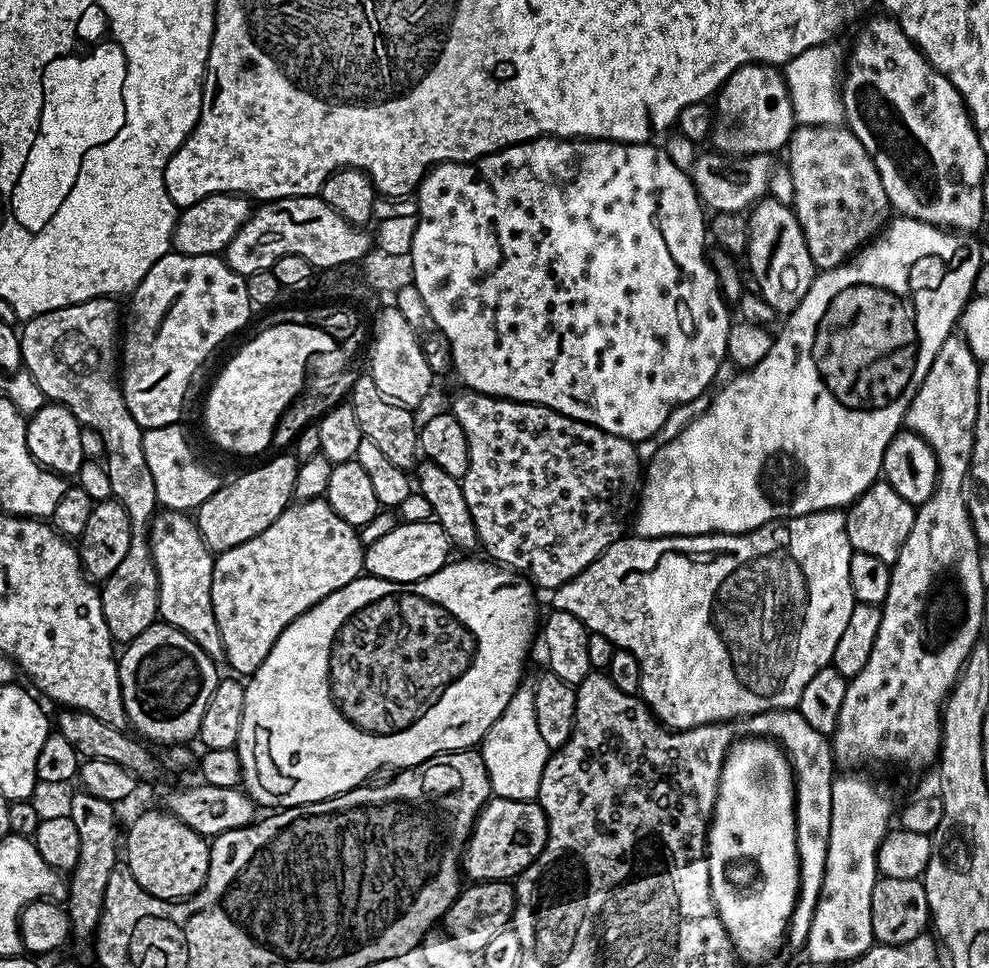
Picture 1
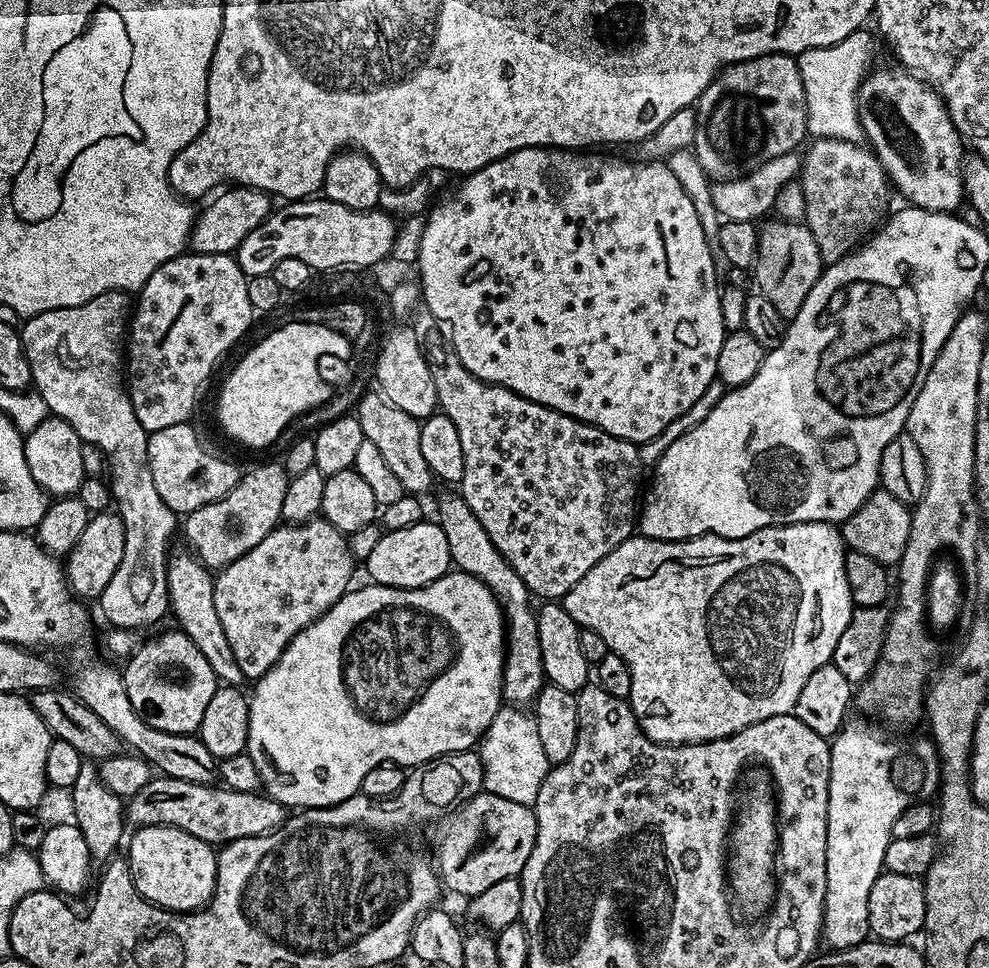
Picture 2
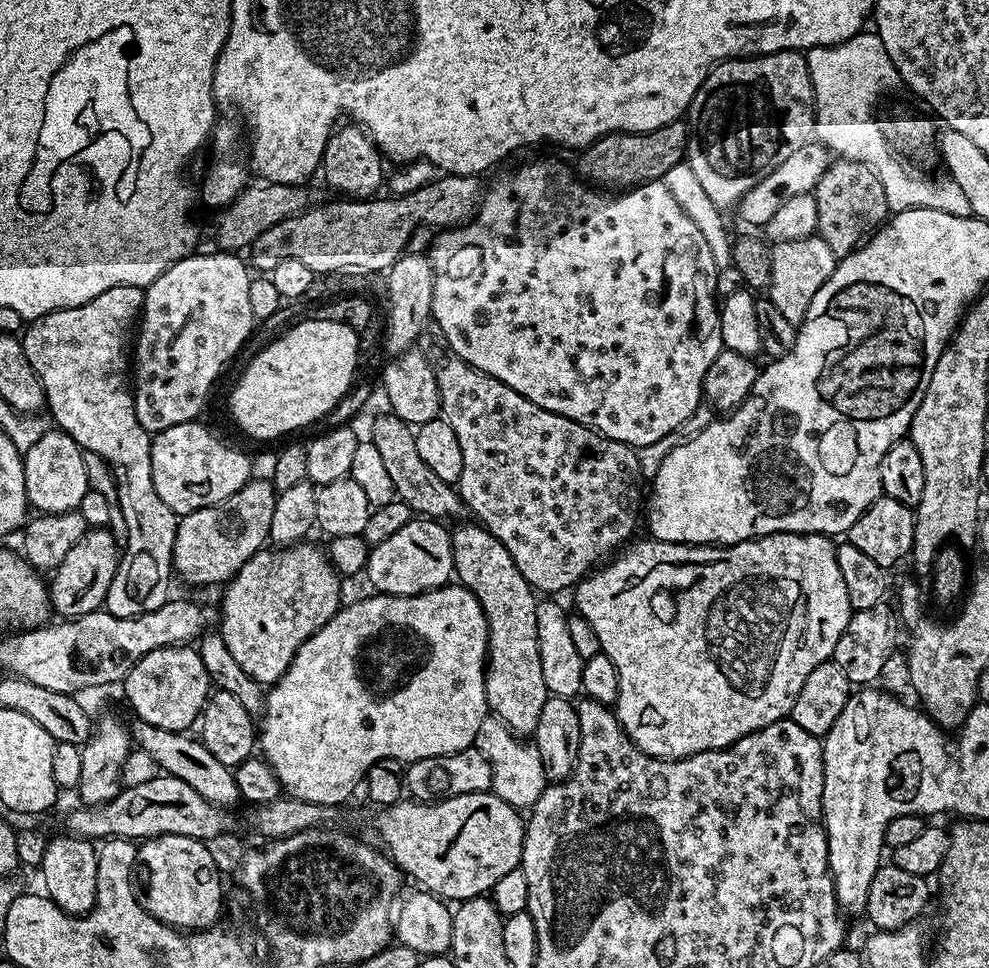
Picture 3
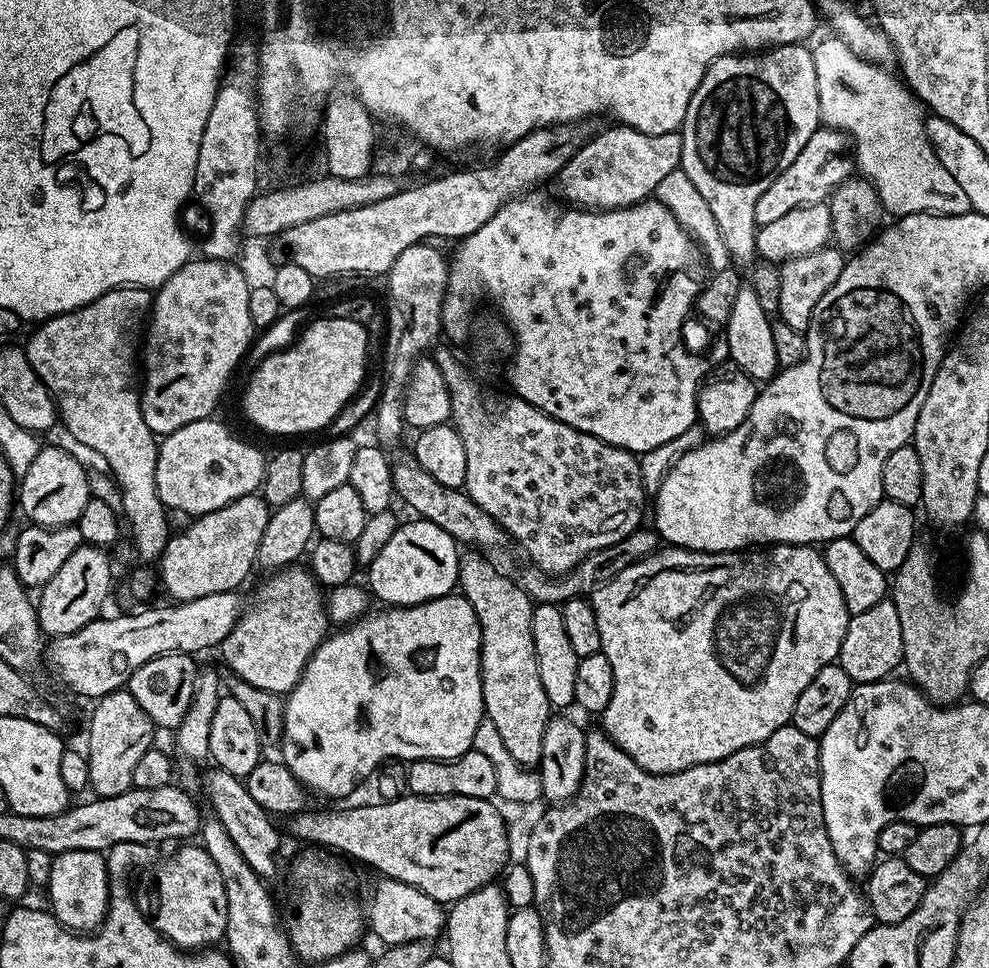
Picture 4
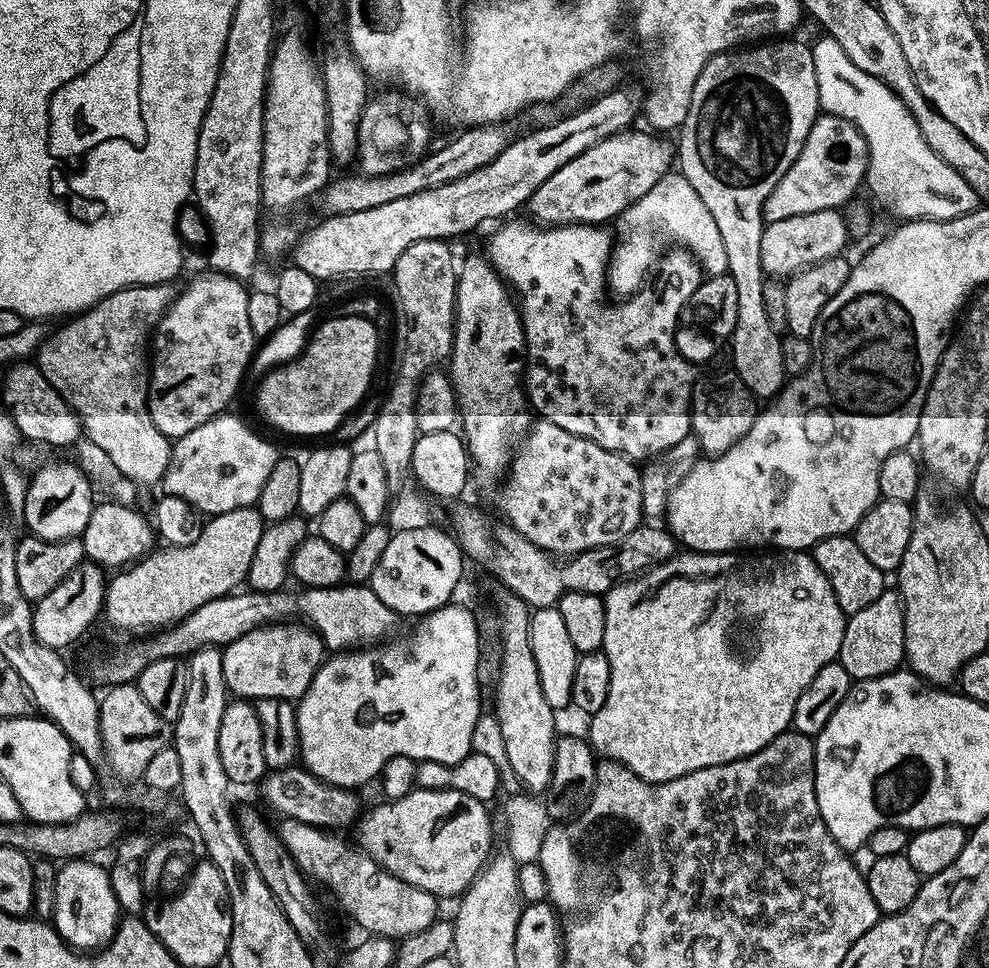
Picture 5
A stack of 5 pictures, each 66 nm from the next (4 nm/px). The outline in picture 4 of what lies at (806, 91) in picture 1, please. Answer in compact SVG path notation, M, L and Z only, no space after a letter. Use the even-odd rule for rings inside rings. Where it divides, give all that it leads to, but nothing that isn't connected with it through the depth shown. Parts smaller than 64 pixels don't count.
M827 39L811 49L817 75L820 119L827 127L835 128L850 138L854 145L855 167L863 179L876 187L885 213L889 217L899 218L919 212L935 212L937 216L957 216L969 212L970 198L966 198L962 186L954 182L950 170L938 162L924 129L926 116L920 113L922 105L906 87L903 79L899 75L891 76L893 73L887 68L858 58L858 54L854 54L854 50L850 50L850 46L841 40Z

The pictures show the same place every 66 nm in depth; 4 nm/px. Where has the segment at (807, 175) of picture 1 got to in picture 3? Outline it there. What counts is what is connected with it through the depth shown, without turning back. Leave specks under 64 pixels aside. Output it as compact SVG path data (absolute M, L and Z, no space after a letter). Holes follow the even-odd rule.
M836 158L818 178L814 189L818 202L818 226L816 232L837 258L855 252L881 224L889 219L886 190L878 182L878 174L862 162Z

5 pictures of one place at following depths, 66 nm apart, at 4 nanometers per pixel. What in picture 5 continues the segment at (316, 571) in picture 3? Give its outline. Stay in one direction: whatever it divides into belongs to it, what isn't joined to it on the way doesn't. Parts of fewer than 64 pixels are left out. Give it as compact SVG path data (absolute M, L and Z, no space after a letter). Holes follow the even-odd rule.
M296 622L270 624L242 634L222 648L222 678L233 697L249 702L278 698L299 701L308 693L310 682L326 659L320 635Z

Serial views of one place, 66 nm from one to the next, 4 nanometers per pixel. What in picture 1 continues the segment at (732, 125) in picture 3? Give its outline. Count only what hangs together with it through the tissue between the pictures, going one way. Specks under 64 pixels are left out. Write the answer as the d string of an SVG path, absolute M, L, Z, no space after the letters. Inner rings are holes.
M748 64L735 71L718 91L709 139L715 151L727 156L772 154L787 145L795 127L793 104L783 73L775 65Z

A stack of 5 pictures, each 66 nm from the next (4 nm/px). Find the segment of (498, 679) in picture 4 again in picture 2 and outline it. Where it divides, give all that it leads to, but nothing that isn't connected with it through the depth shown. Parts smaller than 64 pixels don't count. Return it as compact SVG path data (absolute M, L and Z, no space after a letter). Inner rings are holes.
M452 492L446 493L436 504L436 516L435 519L439 523L442 534L446 534L446 546L450 550L452 564L459 571L470 574L485 584L496 596L496 601L500 603L500 609L504 611L506 647L504 650L504 677L500 683L503 699L512 706L531 705L546 683L542 666L542 646L538 642L537 609L534 604L532 608L533 597L522 582L522 578L518 578L518 574L514 574L510 562L506 562L506 558L502 558L502 554L498 554L494 542L490 542L490 536L486 534L486 530L482 530L482 522L478 522L478 518L474 518L474 508L468 505L468 501L464 499L463 495L456 493L455 496Z

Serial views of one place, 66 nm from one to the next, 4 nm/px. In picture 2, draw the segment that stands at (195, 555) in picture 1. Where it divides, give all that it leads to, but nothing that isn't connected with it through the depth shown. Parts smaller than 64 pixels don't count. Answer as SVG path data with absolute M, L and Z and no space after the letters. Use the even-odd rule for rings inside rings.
M173 551L168 557L168 606L171 615L176 615L179 631L185 632L202 650L202 658L210 662L210 670L214 670L217 681L224 686L240 686L246 677L234 659L234 650L230 650L230 642L226 639L226 630L222 630L222 622L218 622L218 610L214 610L214 576L209 569L200 563L191 551Z

